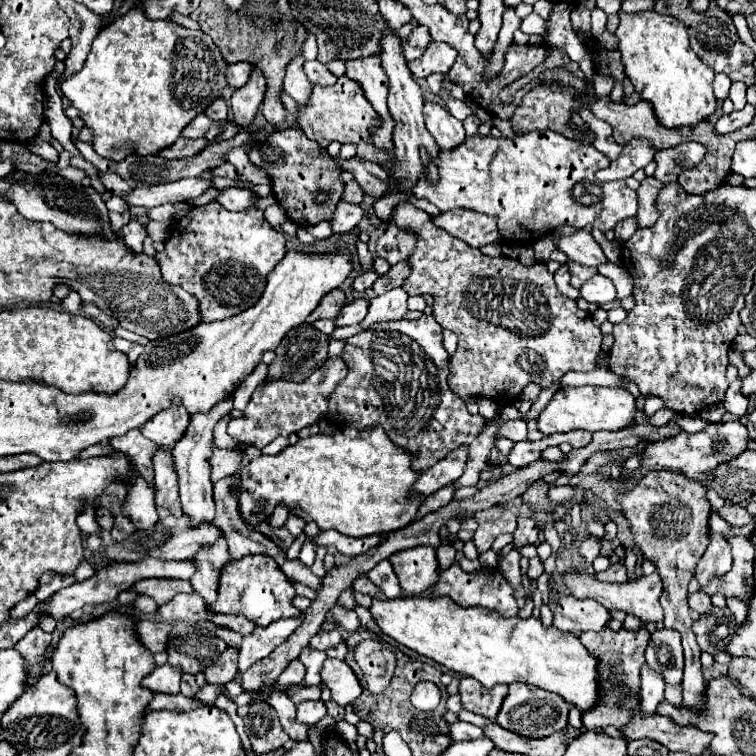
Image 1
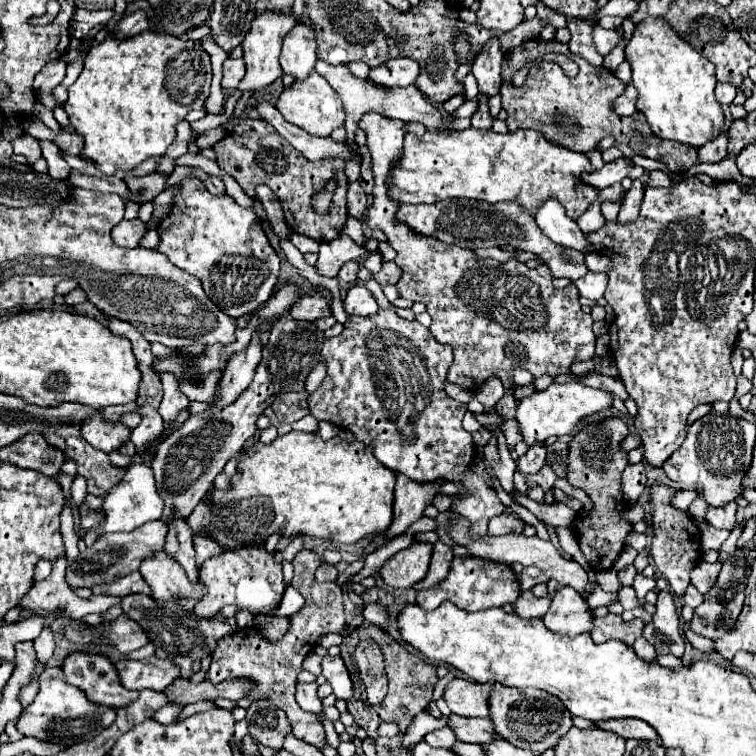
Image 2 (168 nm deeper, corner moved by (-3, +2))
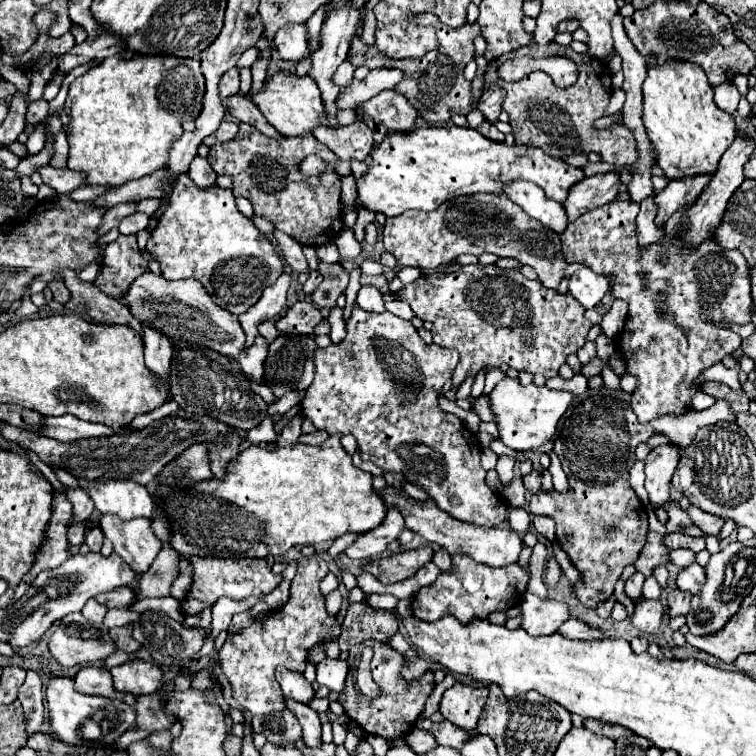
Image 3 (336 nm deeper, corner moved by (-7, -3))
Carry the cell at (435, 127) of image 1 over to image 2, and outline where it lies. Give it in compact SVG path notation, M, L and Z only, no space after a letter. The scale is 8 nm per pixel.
M322 60L316 62L316 72L328 80L328 84L340 94L340 98L344 102L344 108L348 108L348 124L344 124L344 128L346 128L346 142L356 142L356 132L358 132L358 126L356 124L358 124L360 116L366 110L376 110L376 112L380 112L384 116L398 118L402 122L410 122L410 120L422 122L426 126L426 130L428 132L434 132L434 134L446 134L446 132L470 128L470 120L468 118L454 118L452 124L446 126L444 124L444 118L446 116L442 114L442 110L436 104L432 104L430 100L426 100L416 86L406 86L406 88L380 88L380 86L370 86L370 84L366 84L366 80L360 80L360 78L352 76L346 66L332 66L332 64L326 64Z

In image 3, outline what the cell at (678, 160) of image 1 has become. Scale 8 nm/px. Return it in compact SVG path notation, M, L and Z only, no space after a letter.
M648 197L640 205L640 213L636 217L636 237L638 237L640 247L650 247L664 239L664 231L654 227L654 215L656 215L654 197Z

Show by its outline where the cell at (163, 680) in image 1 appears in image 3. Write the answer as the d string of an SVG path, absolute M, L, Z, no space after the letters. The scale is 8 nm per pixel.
M132 659L124 665L110 669L116 691L132 695L152 695L162 685L162 671L158 665L142 659Z

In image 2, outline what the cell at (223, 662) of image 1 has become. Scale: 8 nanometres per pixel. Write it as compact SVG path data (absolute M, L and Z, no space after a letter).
M300 550L296 558L292 560L294 564L294 580L296 580L296 590L306 598L304 608L290 618L290 630L282 638L282 642L268 642L264 640L256 628L246 628L246 630L236 630L228 636L224 636L214 654L212 654L212 664L208 670L208 680L218 684L228 678L250 678L256 682L256 690L250 696L268 696L275 706L280 706L290 724L292 732L296 732L298 738L304 738L304 742L316 746L318 750L324 748L326 744L326 734L322 720L314 714L308 714L300 710L300 706L294 700L294 690L296 690L296 676L302 672L302 662L306 654L314 648L318 636L328 634L328 632L344 632L346 628L346 618L344 618L344 608L342 608L342 588L336 582L314 582L314 572L320 566L322 558L312 552L312 550Z

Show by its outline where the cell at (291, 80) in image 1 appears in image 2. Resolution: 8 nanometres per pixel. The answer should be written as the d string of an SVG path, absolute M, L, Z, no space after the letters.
M304 16L304 24L296 24L292 32L284 36L280 66L284 74L294 80L306 80L316 64L316 40L312 24L308 16Z

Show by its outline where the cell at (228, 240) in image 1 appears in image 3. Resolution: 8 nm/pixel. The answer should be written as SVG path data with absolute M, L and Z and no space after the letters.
M180 175L176 181L172 203L164 211L160 227L152 231L146 247L160 259L164 279L200 281L212 301L234 315L248 311L248 307L260 299L264 287L272 285L282 271L278 251L270 239L236 209L232 189L220 189L218 185L202 189L192 183L188 175Z

